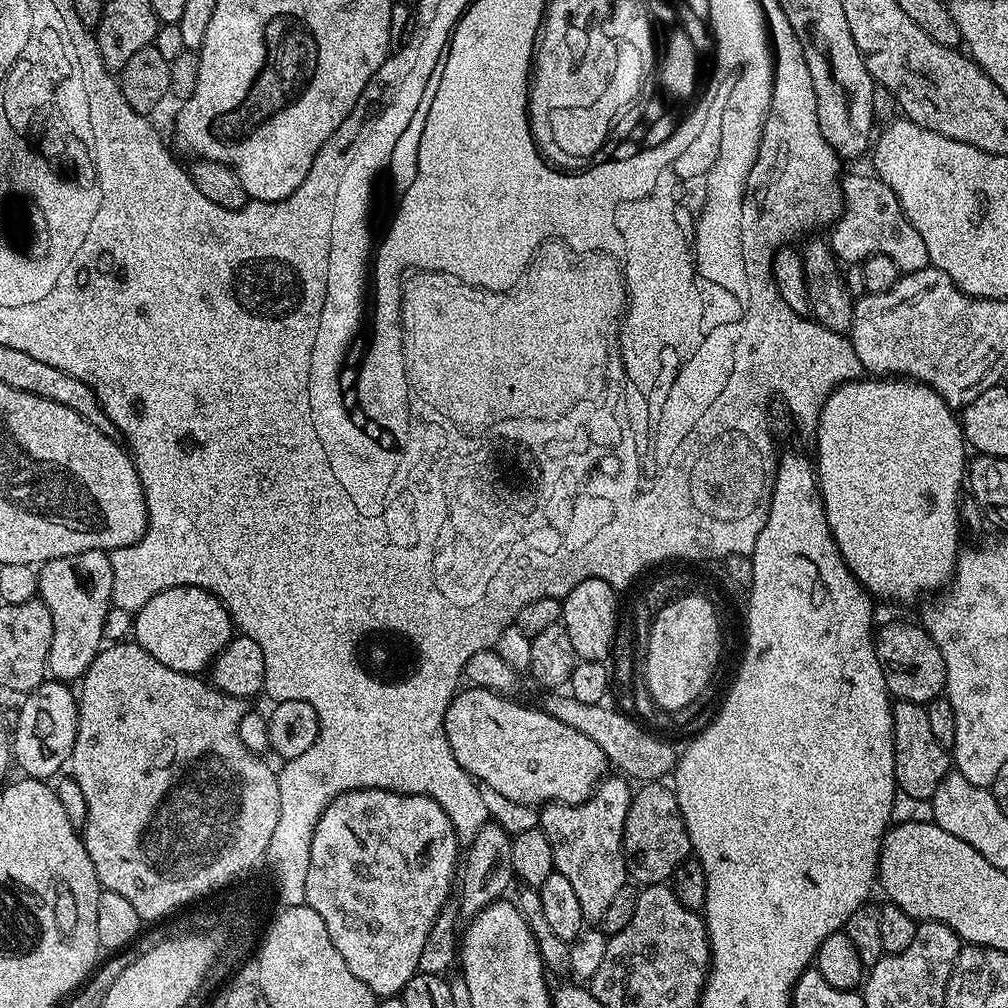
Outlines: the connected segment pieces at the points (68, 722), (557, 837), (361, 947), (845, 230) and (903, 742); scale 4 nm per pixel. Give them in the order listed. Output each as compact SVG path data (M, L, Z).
M64 682L42 683L23 697L24 705L19 705L18 726L11 749L15 767L20 767L25 777L47 781L57 775L55 772L63 764L65 767L69 763L76 741L78 696L68 688L71 687Z
M612 775L601 780L592 796L580 804L546 804L539 809L538 827L550 838L552 867L572 883L588 922L599 922L618 890L630 880L624 857L624 831L634 788L623 775Z
M362 788L359 792L347 792L334 798L334 802L326 806L322 818L318 818L318 826L310 842L310 871L306 873L304 903L322 917L322 922L326 922L326 930L330 930L330 942L334 942L334 947L338 949L338 954L342 954L346 966L350 966L350 974L354 974L354 978L358 978L358 982L365 984L378 998L403 993L406 982L410 982L410 978L416 975L418 957L422 954L422 945L430 934L430 928L434 926L434 918L438 918L441 908L449 903L448 891L451 888L453 891L454 873L457 871L461 852L461 845L456 839L456 828L450 822L446 810L442 810L438 802L425 796L387 792L381 788Z
M845 175L840 181L842 207L840 216L831 225L830 243L832 253L845 265L859 265L867 256L885 256L900 268L901 273L917 272L929 267L926 254L926 242L922 242L922 234L914 230L911 222L904 217L902 206L880 177Z
M896 700L892 705L892 741L894 742L894 774L899 791L910 794L910 798L931 801L934 790L948 776L950 771L949 749L934 738L926 707L909 700Z

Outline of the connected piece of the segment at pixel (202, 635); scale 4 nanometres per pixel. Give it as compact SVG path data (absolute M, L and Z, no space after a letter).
M189 584L154 594L154 598L150 598L150 602L146 602L146 606L142 606L142 610L135 613L134 620L136 620L135 643L141 644L146 651L154 654L154 658L158 658L162 666L170 666L170 670L179 672L203 673L203 668L205 671L211 665L234 635L232 617L219 598L206 588L195 588Z

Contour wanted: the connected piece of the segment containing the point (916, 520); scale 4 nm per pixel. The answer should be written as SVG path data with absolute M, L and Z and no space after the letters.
M861 378L840 384L830 393L820 408L820 420L816 423L814 435L816 435L814 471L816 483L820 485L820 497L824 500L826 522L832 531L832 541L838 546L846 566L852 571L856 581L877 601L893 600L896 604L908 604L911 600L926 595L927 592L939 593L951 581L956 570L956 558L962 548L959 508L962 499L960 484L962 488L966 480L966 455L964 456L966 441L957 413L940 397L940 393L916 380Z

